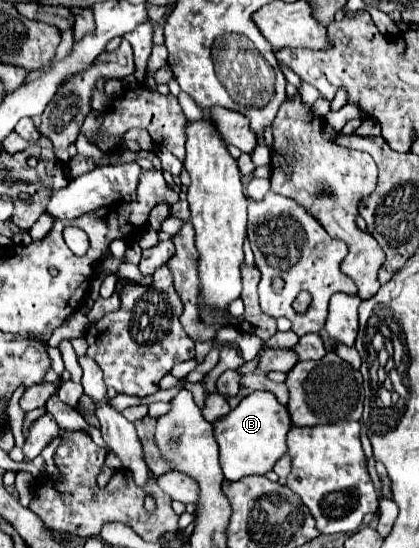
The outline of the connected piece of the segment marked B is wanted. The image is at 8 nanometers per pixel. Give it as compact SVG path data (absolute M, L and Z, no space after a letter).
M268 391L246 395L236 409L214 423L214 437L220 447L220 465L226 481L238 481L248 475L266 475L274 463L288 451L286 435L290 431L288 409L282 407Z

